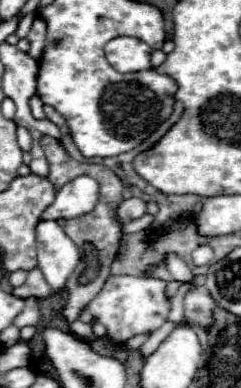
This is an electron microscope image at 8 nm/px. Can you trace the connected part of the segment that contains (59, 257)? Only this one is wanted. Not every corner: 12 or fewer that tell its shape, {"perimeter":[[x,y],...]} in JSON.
{"perimeter":[[57,222],[37,224],[39,268],[63,292],[79,264],[75,242]]}

